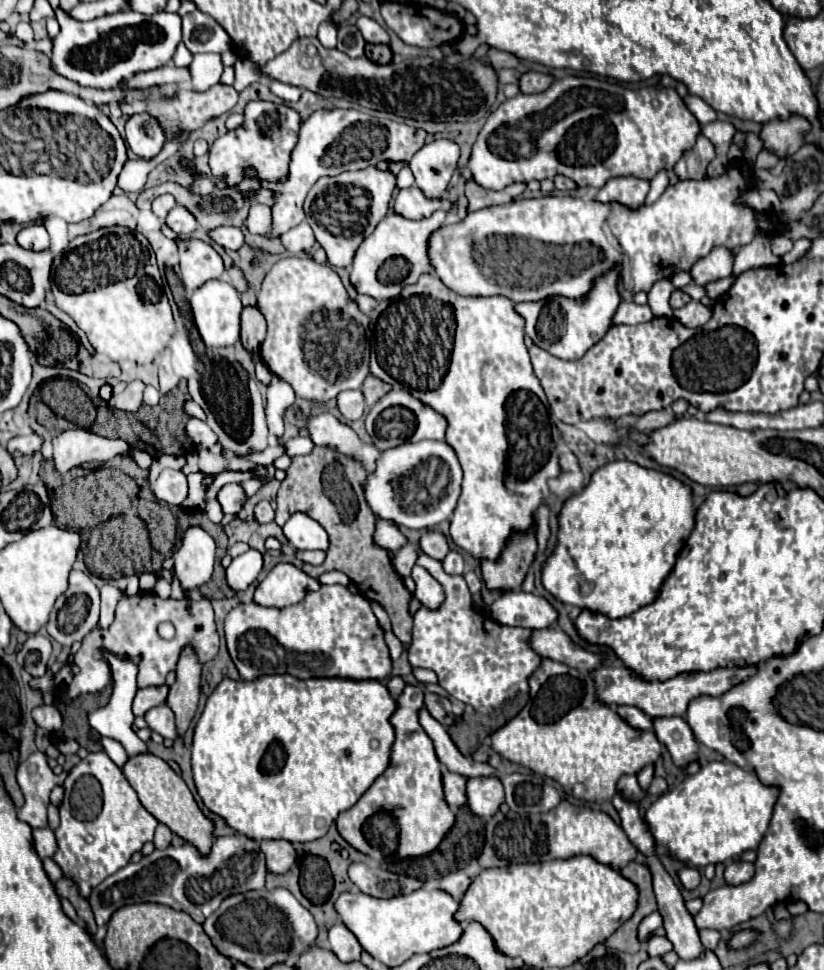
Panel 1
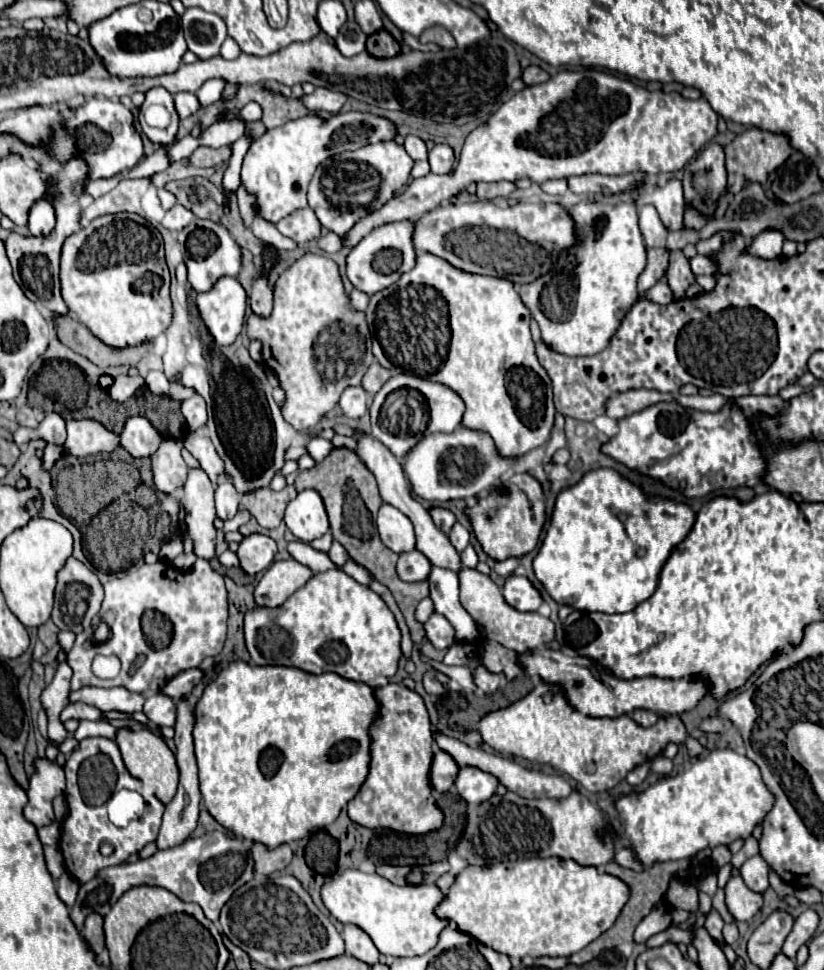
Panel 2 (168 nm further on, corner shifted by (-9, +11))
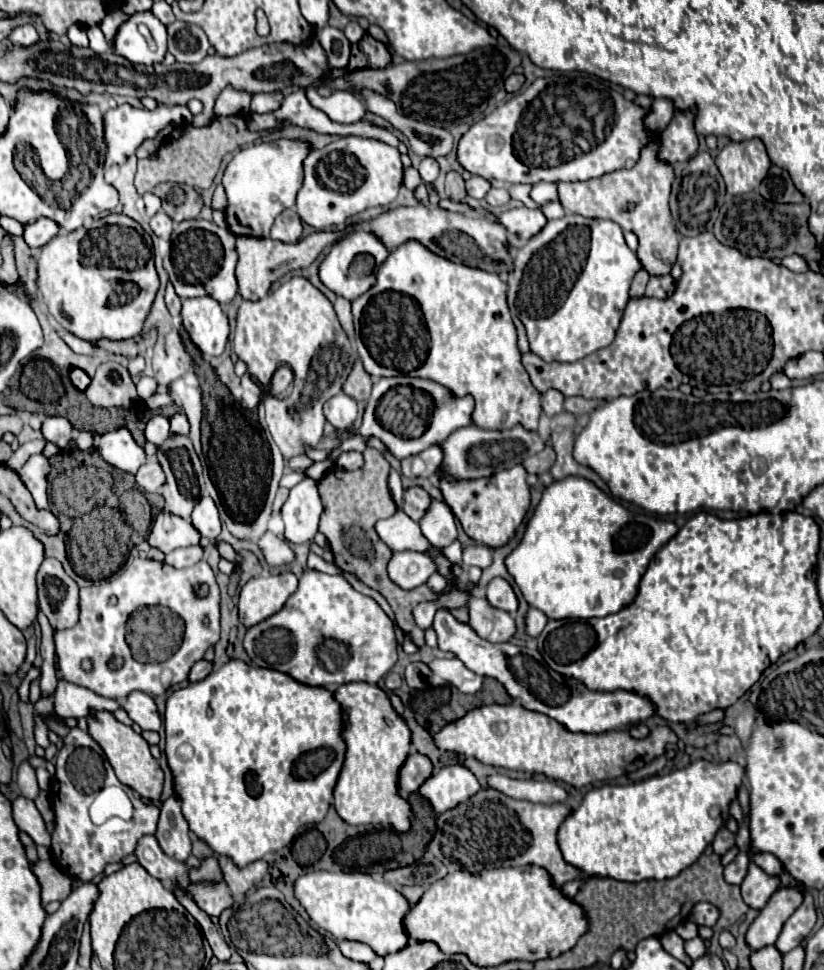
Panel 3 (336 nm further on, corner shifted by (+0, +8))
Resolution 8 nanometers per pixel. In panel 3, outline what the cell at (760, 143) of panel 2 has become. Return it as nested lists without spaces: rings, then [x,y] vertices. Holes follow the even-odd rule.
[[[760,138],[728,142],[718,152],[718,170],[724,178],[728,194],[744,194],[758,190],[772,166],[766,146]]]

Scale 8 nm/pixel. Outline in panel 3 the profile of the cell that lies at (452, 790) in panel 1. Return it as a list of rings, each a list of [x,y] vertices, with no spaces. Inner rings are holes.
[[[412,750],[408,760],[404,762],[402,770],[400,770],[400,792],[404,798],[408,798],[412,792],[418,792],[422,782],[426,782],[426,778],[430,778],[434,766],[432,760],[424,754],[420,754],[418,750]]]

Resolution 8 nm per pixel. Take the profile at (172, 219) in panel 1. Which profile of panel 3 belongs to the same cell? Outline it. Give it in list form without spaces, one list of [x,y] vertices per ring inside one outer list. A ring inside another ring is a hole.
[[[160,210],[160,212],[150,220],[150,228],[154,230],[154,234],[160,236],[160,238],[164,238],[164,240],[170,240],[172,226],[174,226],[172,218],[170,218],[168,214],[162,214],[162,210]]]

